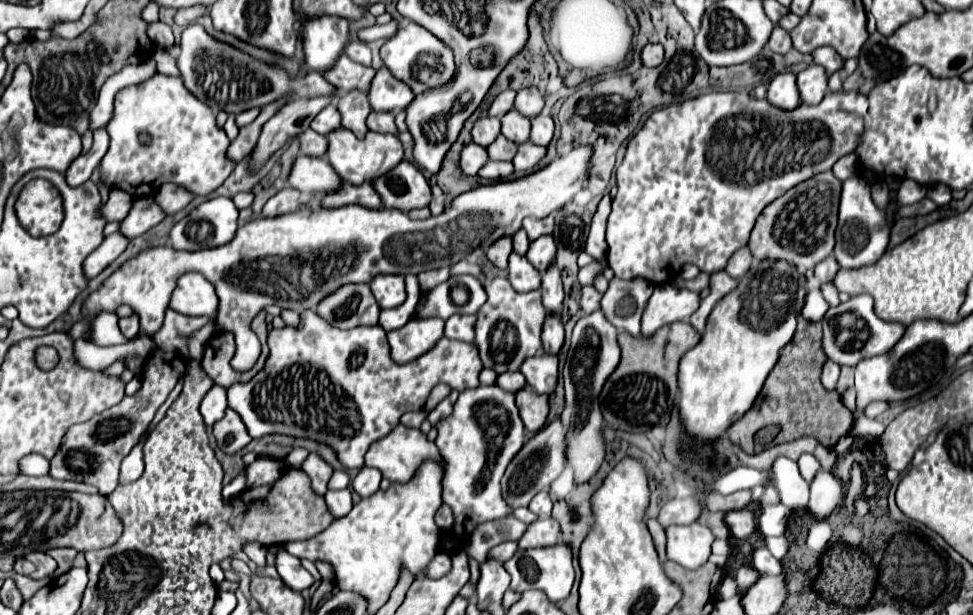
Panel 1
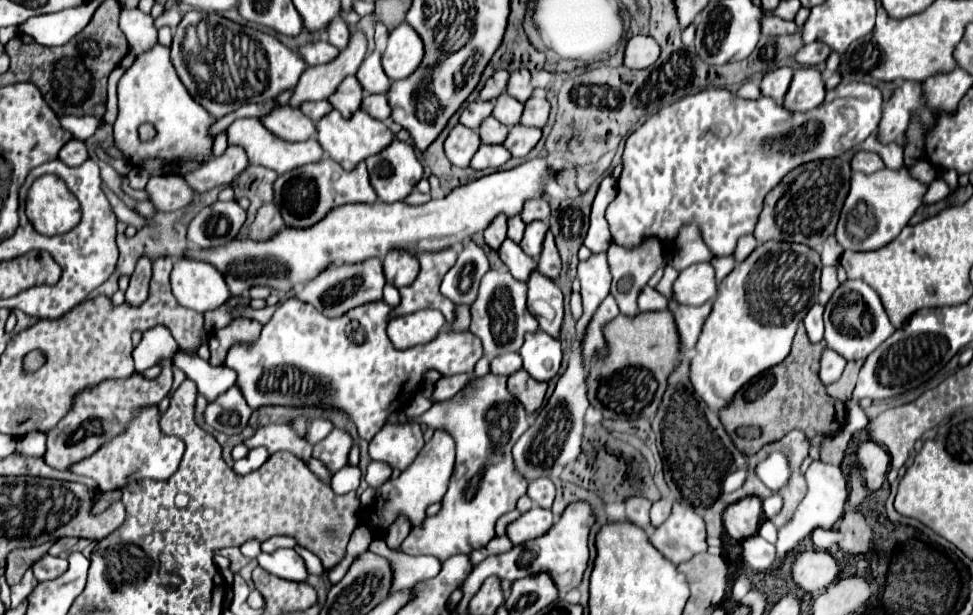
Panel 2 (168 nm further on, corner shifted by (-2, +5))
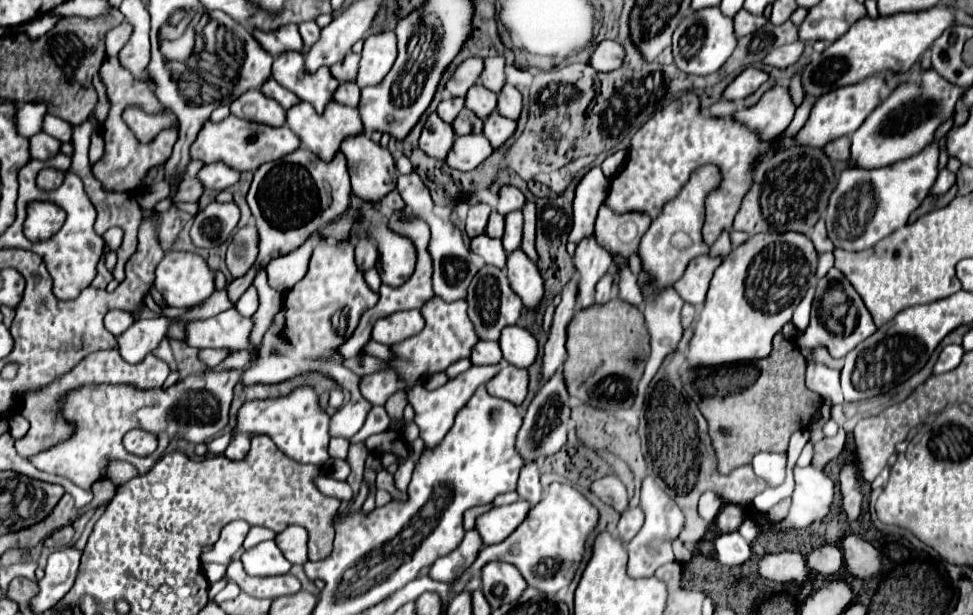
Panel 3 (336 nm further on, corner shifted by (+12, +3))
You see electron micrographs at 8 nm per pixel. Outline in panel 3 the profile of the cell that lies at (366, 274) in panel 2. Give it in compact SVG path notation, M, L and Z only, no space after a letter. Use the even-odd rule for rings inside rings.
M369 238L357 240L357 244L355 244L355 262L357 262L357 266L361 266L363 272L367 272L369 268L375 266L375 262L377 262L377 244L375 244L375 240L369 240Z

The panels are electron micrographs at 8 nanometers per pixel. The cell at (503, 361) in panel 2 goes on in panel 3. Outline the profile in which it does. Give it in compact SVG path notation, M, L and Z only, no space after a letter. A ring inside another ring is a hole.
M477 342L477 346L471 352L471 362L475 366L489 366L489 364L497 364L501 362L501 350L499 350L499 342Z

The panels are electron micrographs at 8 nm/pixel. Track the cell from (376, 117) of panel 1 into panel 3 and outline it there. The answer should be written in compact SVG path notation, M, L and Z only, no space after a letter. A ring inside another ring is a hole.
M347 82L347 84L341 84L335 92L335 102L343 104L343 106L351 106L351 108L357 108L359 106L359 100L361 100L361 90L355 82Z

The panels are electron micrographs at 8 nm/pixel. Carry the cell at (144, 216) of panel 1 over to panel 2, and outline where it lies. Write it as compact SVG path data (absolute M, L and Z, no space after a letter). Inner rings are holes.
M179 174L153 176L147 184L147 192L159 212L173 212L185 208L195 198L195 190Z

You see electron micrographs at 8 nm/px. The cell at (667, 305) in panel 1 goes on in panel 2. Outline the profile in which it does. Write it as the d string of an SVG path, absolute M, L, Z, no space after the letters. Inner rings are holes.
M711 262L693 264L691 268L683 270L675 282L673 292L675 292L675 300L689 306L701 306L707 300L715 298L717 282Z

